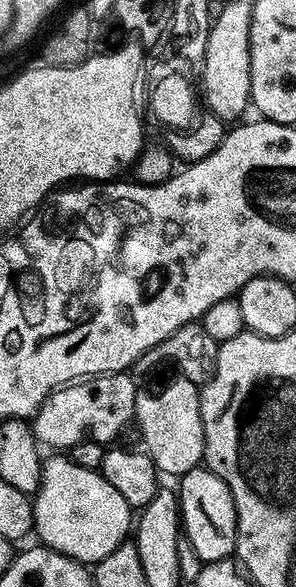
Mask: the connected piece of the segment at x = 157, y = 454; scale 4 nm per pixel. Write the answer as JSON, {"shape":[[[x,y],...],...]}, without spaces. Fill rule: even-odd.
{"shape":[[[110,372],[107,376],[93,376],[87,382],[73,382],[71,384],[65,384],[64,387],[57,390],[57,392],[52,392],[46,398],[46,402],[43,406],[36,411],[34,417],[34,431],[36,434],[36,439],[41,445],[47,446],[49,444],[52,450],[71,450],[75,444],[81,444],[82,441],[97,440],[102,446],[107,445],[109,442],[107,440],[112,440],[124,427],[128,424],[128,419],[132,416],[132,411],[136,408],[136,424],[140,427],[140,436],[144,439],[143,447],[146,449],[148,457],[154,461],[156,464],[157,473],[163,474],[164,472],[168,476],[173,476],[173,478],[179,478],[185,476],[190,470],[201,467],[202,461],[204,459],[204,427],[202,426],[202,414],[200,413],[200,388],[194,382],[190,382],[183,374],[176,374],[173,380],[168,380],[164,385],[161,386],[157,392],[148,392],[140,401],[136,404],[136,384],[134,381],[128,377],[128,374],[124,372]]]}

